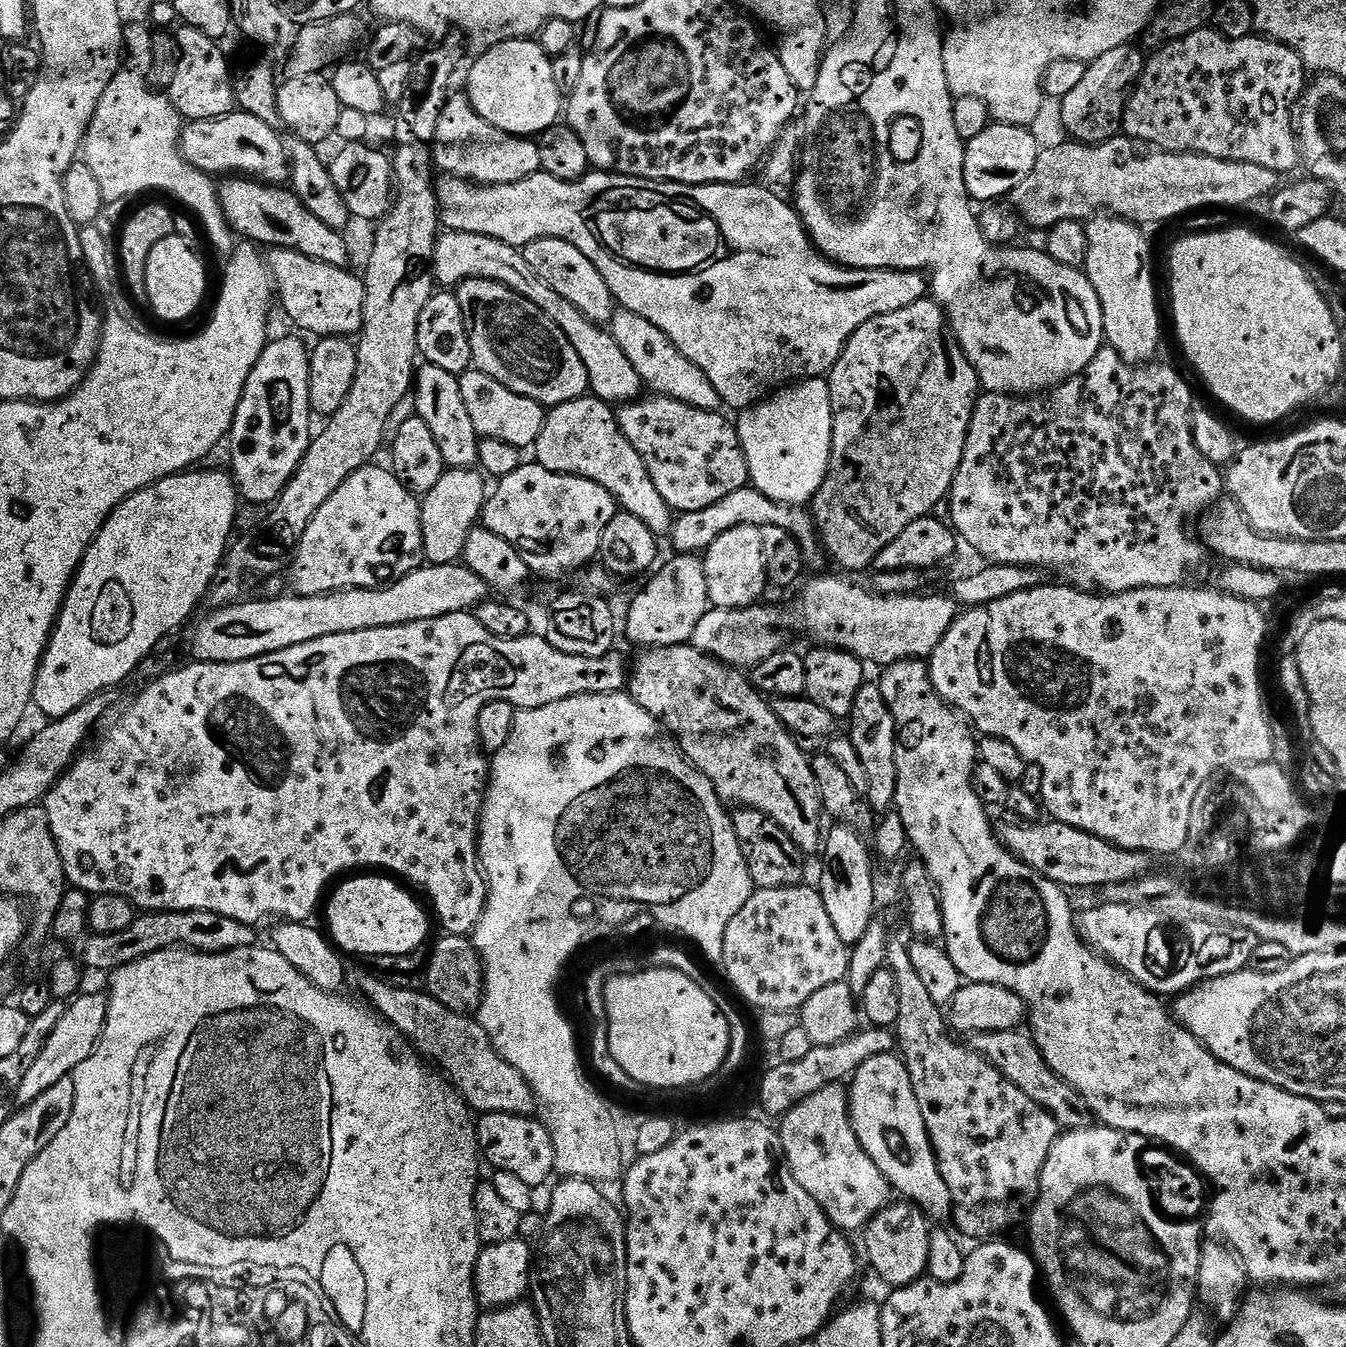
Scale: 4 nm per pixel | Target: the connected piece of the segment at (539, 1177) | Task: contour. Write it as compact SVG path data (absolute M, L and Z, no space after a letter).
M490 1112L479 1117L476 1138L483 1159L488 1160L497 1172L515 1174L533 1190L553 1179L556 1171L556 1155L552 1133L547 1123L539 1124L532 1116L516 1116L514 1113Z

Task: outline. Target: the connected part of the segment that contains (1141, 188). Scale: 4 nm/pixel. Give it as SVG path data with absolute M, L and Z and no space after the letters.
M1127 138L1108 140L1104 144L1082 144L1067 142L1057 148L1045 147L1038 162L1034 162L1034 171L1030 178L1012 191L1011 207L1016 209L1021 221L1032 228L1047 230L1058 222L1067 220L1087 221L1097 214L1111 213L1122 220L1131 220L1137 226L1160 224L1163 220L1172 220L1175 216L1184 216L1187 212L1196 212L1199 208L1240 208L1243 204L1252 204L1255 200L1267 201L1277 188L1281 187L1281 177L1266 166L1254 166L1250 162L1219 160L1209 156L1181 154L1179 152L1153 151L1153 156L1143 156L1136 152L1137 145Z

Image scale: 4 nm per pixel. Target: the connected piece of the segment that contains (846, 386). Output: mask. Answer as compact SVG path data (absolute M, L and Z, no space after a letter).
M925 298L914 302L914 306L906 306L906 310L894 310L894 314L882 314L866 326L859 328L850 339L838 362L832 367L826 379L830 386L832 399L832 457L826 478L818 490L814 501L814 519L820 543L829 557L836 559L840 568L848 572L860 572L863 568L871 569L876 563L876 556L910 526L910 522L918 522L924 516L932 516L940 503L945 503L946 497L952 491L952 483L962 466L962 458L968 441L968 431L972 415L976 409L976 401L981 395L980 375L968 361L968 355L956 341L953 325L948 325L949 313L936 303L935 299Z

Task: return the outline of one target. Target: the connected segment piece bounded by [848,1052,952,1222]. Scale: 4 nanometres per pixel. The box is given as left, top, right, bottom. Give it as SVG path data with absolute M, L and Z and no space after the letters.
M887 1052L878 1060L865 1062L851 1077L848 1108L852 1111L852 1124L859 1134L860 1144L893 1189L899 1195L901 1192L905 1201L917 1204L929 1221L951 1221L950 1186L946 1186L938 1170L936 1151L932 1149L918 1094L914 1092L914 1082L910 1082L903 1059Z

